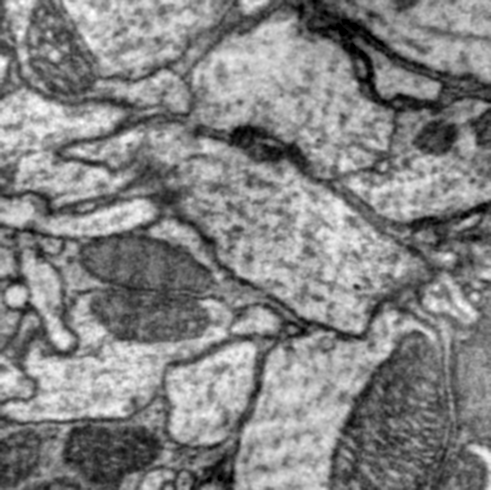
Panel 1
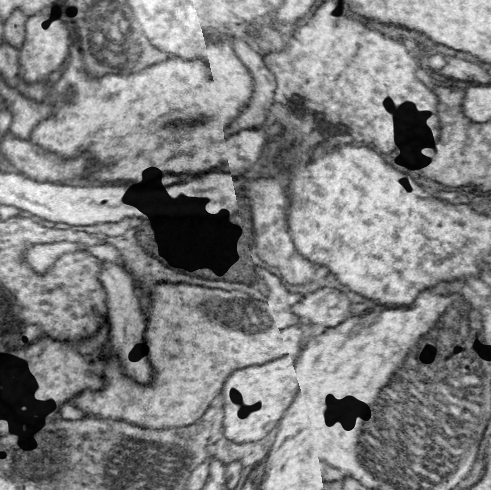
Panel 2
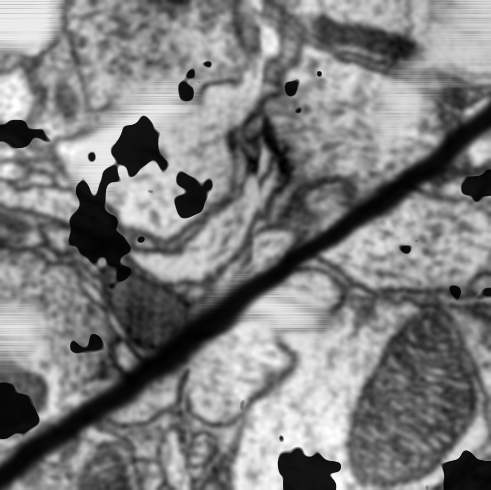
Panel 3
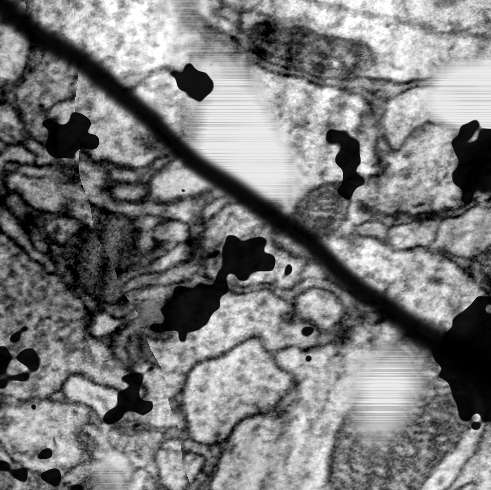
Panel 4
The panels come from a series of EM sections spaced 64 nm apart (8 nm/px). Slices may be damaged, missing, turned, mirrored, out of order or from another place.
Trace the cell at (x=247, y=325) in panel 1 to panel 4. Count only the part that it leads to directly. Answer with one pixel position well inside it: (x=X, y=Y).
(x=319, y=306)

